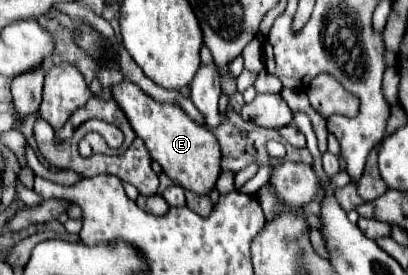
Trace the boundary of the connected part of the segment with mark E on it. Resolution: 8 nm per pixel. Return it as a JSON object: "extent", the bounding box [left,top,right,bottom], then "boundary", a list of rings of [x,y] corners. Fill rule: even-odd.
{"extent":[113,81,221,195],"boundary":[[[131,81],[115,85],[113,97],[127,115],[137,137],[145,141],[151,157],[163,167],[165,175],[171,181],[175,181],[183,189],[193,191],[195,195],[209,195],[215,189],[215,183],[221,173],[221,149],[209,129],[193,123],[181,107],[151,99]]]}

